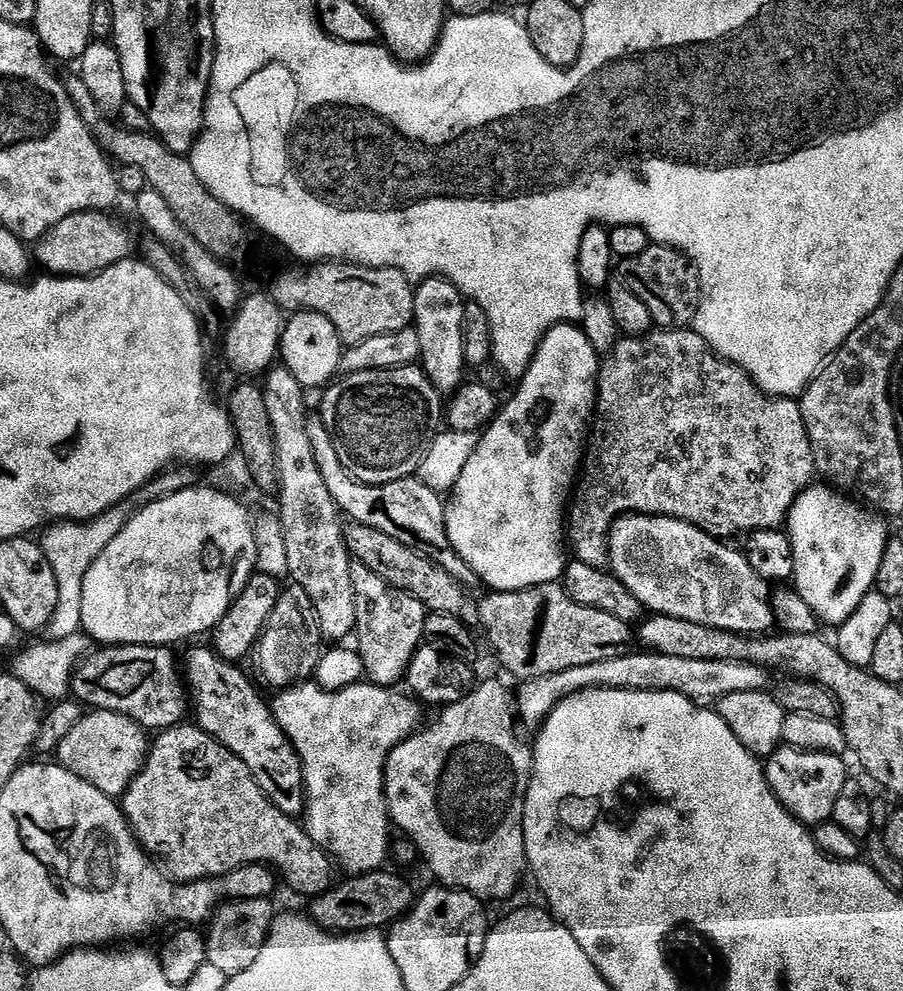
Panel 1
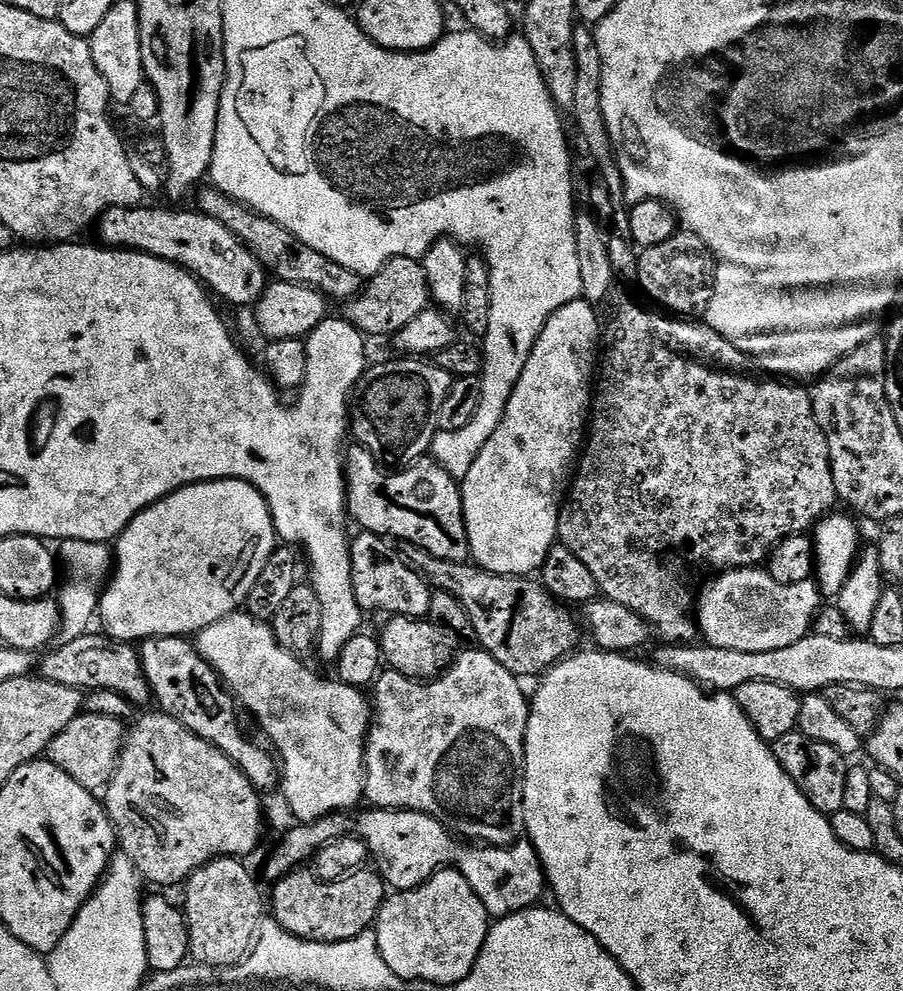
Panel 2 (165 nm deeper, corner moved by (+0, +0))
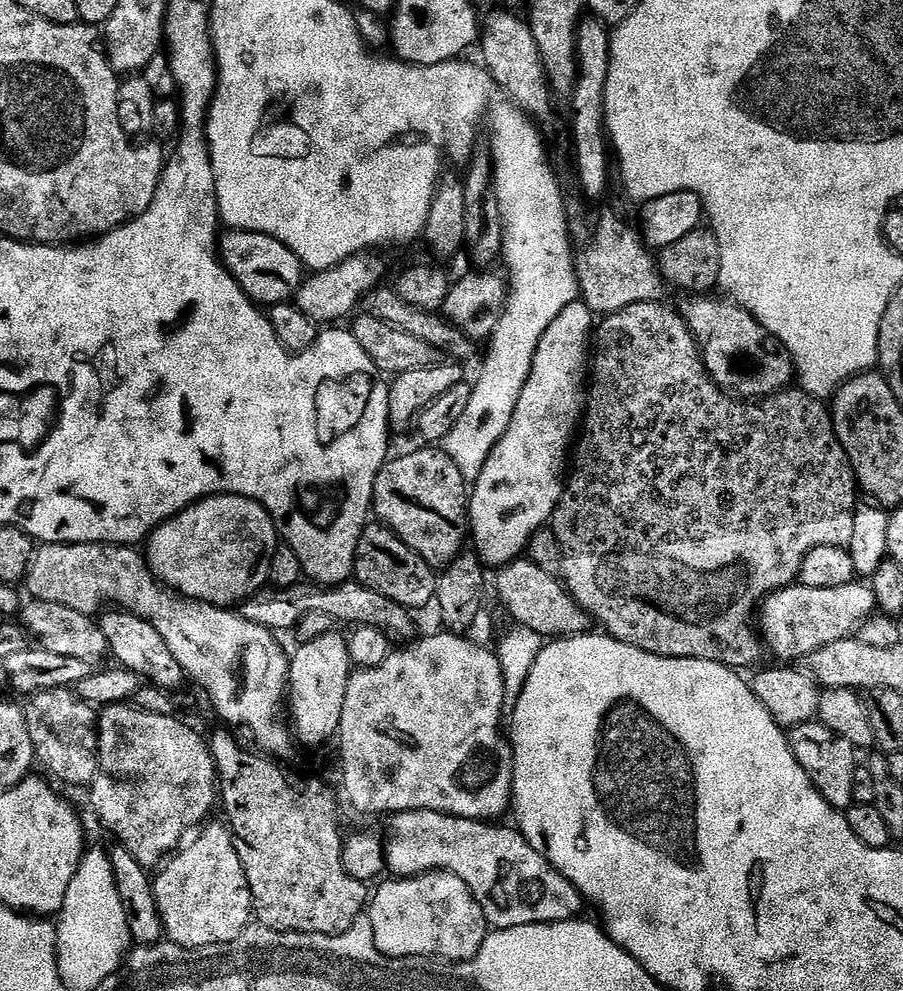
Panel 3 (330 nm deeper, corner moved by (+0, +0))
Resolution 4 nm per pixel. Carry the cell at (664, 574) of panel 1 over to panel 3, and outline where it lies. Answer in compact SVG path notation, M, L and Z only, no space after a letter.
M864 582L834 586L830 590L793 586L764 597L758 624L767 647L771 651L773 648L784 659L781 661L796 662L799 661L796 660L799 656L808 658L819 648L849 639L876 611L876 596L871 587Z

